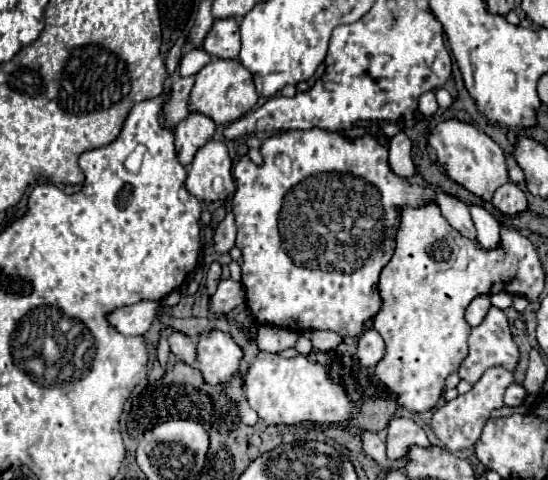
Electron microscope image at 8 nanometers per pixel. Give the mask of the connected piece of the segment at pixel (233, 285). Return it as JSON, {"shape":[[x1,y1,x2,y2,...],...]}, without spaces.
{"shape":[[222,279,218,283,218,289,216,293,210,297,210,309,214,313,228,313,230,309,238,307,240,303,246,301,246,293,244,293,244,287,240,281,234,281,234,279]]}

